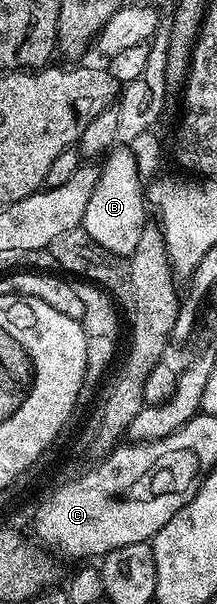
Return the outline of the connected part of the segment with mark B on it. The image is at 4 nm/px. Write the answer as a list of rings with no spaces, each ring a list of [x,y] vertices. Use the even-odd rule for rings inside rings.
[[[120,144],[109,150],[104,161],[90,204],[86,204],[82,229],[106,253],[130,256],[134,248],[138,248],[138,239],[146,225],[146,182],[138,170],[134,152],[127,145]]]

